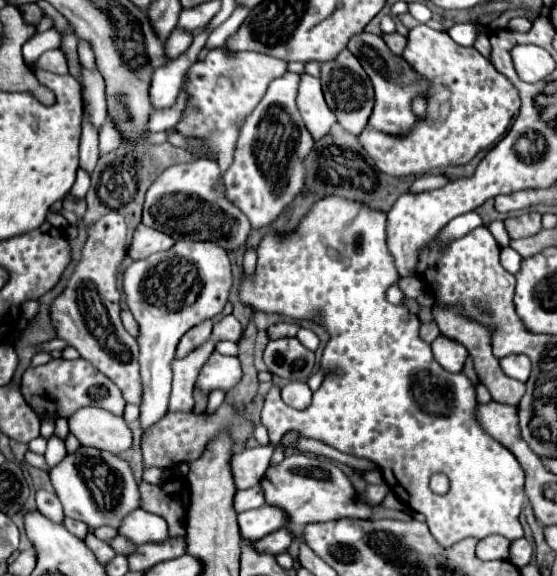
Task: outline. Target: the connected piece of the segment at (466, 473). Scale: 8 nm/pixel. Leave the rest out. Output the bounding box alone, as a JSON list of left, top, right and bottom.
[239,196,525,548]

